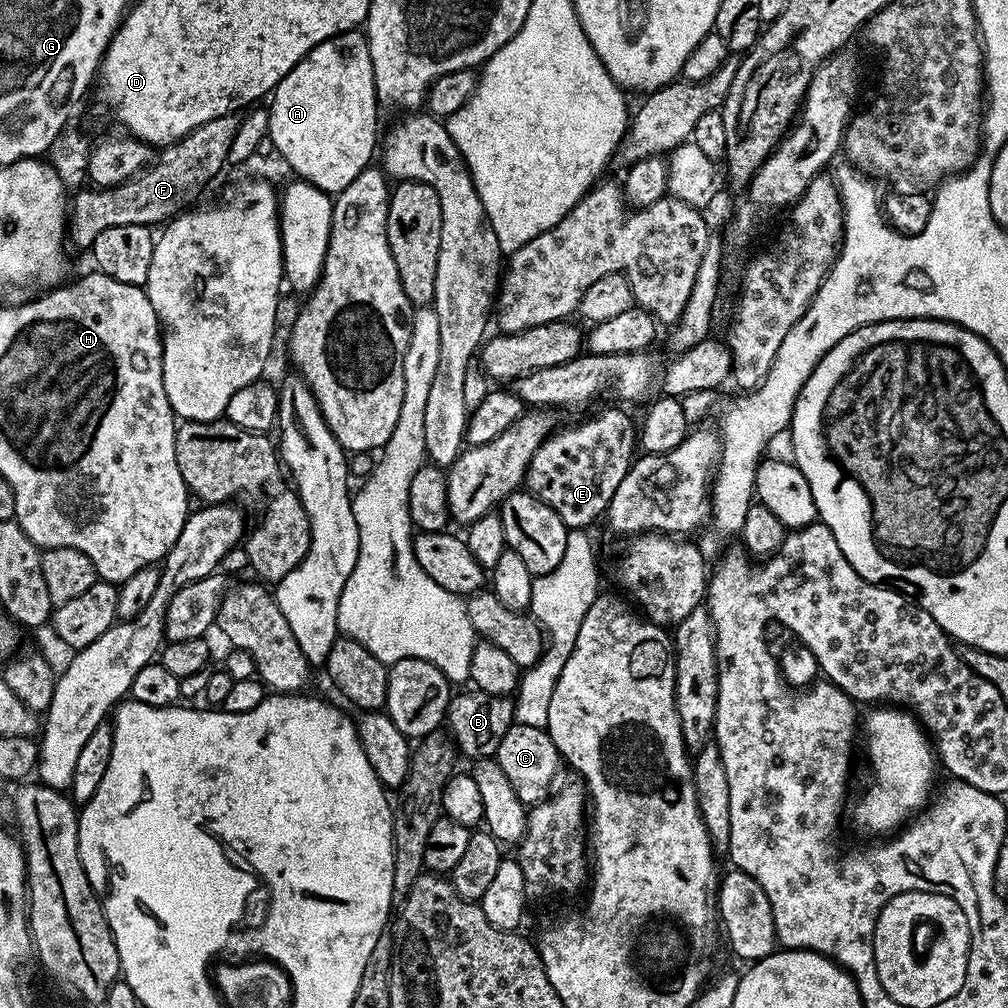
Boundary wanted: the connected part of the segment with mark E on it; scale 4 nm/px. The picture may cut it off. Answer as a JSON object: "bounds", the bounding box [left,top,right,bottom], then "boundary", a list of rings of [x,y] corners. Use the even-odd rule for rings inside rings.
{"bounds":[526,408,638,530],"boundary":[[[608,408],[605,412],[600,412],[597,416],[592,416],[589,420],[584,420],[581,424],[572,424],[569,428],[561,427],[552,433],[542,446],[534,454],[534,458],[528,467],[526,477],[527,491],[546,502],[558,518],[570,530],[584,530],[596,519],[603,517],[608,511],[610,502],[614,498],[614,490],[622,486],[622,478],[626,478],[629,468],[634,463],[632,451],[638,448],[638,424],[631,420],[620,408]]]}

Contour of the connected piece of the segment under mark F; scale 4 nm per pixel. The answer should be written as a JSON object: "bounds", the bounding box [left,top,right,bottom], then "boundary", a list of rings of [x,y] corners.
{"bounds":[66,114,240,250],"boundary":[[[236,114],[214,118],[210,122],[198,126],[180,140],[161,147],[152,163],[126,183],[113,188],[88,186],[85,192],[78,193],[76,197],[73,195],[66,221],[66,232],[71,243],[73,240],[78,247],[88,250],[91,249],[94,238],[98,238],[98,234],[102,234],[102,230],[110,230],[110,226],[138,226],[139,224],[160,226],[181,215],[189,207],[188,199],[198,195],[200,188],[206,187],[223,168],[226,168],[230,154],[230,142],[234,142],[234,134],[238,134],[239,125],[240,116]]]}

